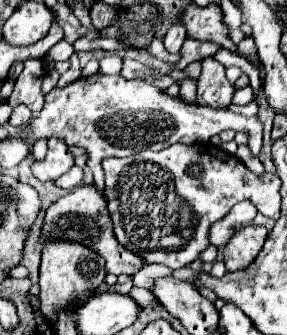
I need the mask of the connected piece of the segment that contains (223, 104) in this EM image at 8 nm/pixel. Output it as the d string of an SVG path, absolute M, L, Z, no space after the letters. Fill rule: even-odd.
M215 58L201 62L203 70L197 80L197 104L211 108L227 108L233 100L235 86L225 76L225 66Z

